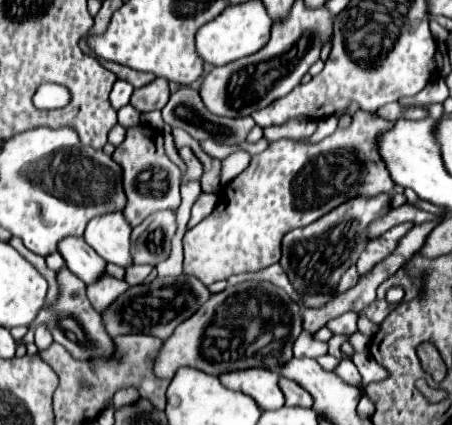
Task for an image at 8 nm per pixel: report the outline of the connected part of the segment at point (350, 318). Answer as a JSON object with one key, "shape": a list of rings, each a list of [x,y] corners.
{"shape":[[[345,312],[343,316],[329,320],[329,324],[325,324],[333,334],[343,334],[343,336],[351,336],[357,330],[357,314],[355,312]]]}

